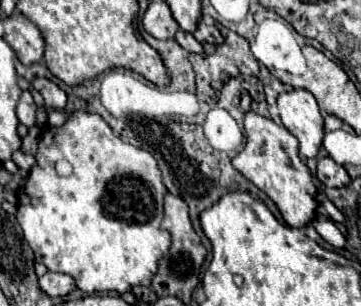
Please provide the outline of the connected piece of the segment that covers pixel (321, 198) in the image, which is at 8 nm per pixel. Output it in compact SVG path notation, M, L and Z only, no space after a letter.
M318 190L317 202L326 209L329 217L337 223L345 223L345 216L335 207L335 205L325 196L325 194Z

